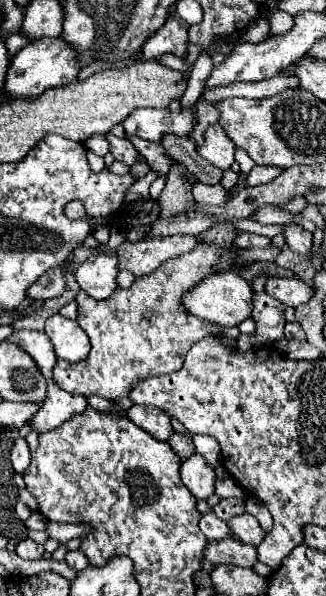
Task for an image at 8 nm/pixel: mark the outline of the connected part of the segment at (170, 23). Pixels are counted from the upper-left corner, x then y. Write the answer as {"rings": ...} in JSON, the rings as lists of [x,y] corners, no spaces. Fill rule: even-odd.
{"rings":[[[168,16],[166,22],[144,42],[142,52],[146,60],[156,60],[162,54],[186,56],[188,42],[188,24],[180,16]]]}

